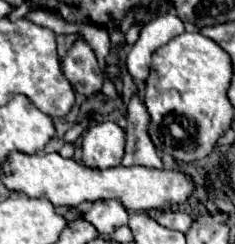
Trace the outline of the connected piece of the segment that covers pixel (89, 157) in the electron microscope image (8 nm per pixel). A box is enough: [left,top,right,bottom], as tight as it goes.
[82,121,126,169]

